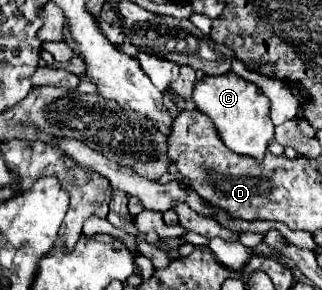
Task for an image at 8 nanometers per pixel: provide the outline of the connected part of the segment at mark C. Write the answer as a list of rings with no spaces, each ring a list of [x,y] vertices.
[[[229,71],[225,75],[215,75],[215,77],[207,77],[205,81],[197,81],[195,89],[193,89],[193,101],[195,101],[197,109],[213,121],[213,127],[219,133],[221,141],[233,153],[247,155],[257,161],[261,161],[265,157],[265,153],[269,151],[269,143],[275,139],[275,125],[271,123],[271,117],[269,117],[269,99],[261,93],[261,89],[257,85],[253,85],[253,83],[245,81],[243,77],[235,75],[233,71]]]

